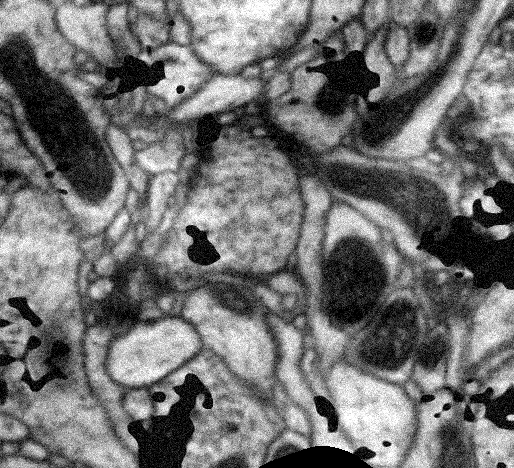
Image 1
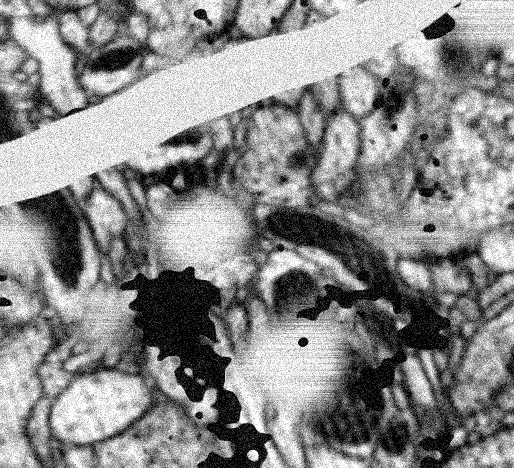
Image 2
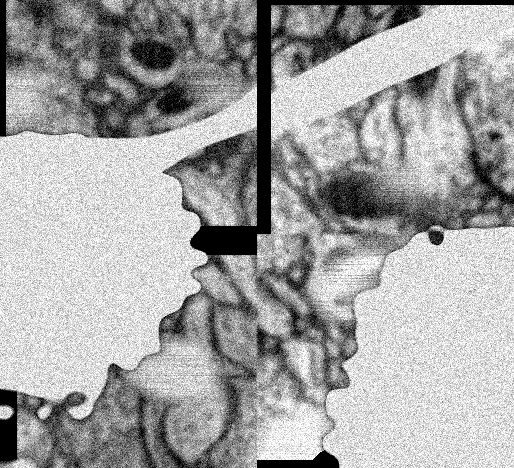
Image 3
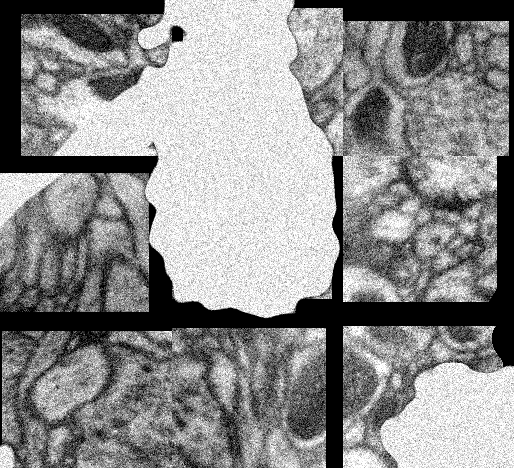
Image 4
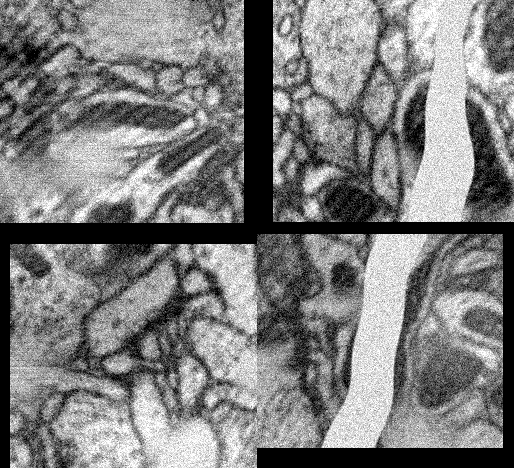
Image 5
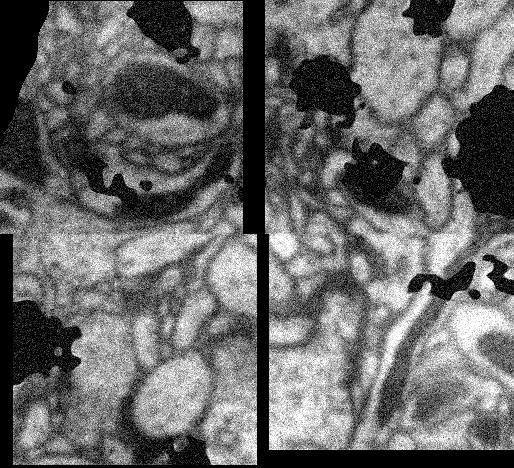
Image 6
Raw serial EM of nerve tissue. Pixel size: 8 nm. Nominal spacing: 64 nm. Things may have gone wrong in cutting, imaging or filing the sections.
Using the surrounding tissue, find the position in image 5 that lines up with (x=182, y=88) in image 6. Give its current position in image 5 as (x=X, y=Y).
(x=141, y=110)

